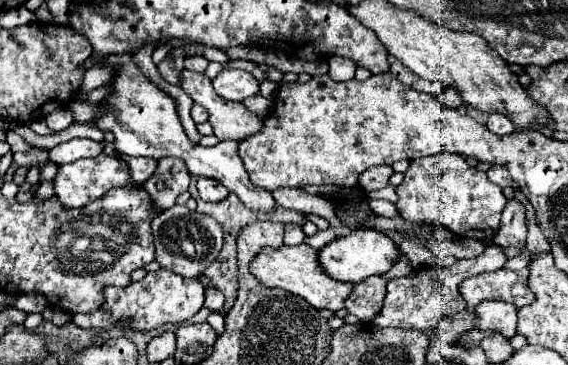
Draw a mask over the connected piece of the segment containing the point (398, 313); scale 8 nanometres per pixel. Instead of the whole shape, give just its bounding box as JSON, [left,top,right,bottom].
[372,246,506,332]

